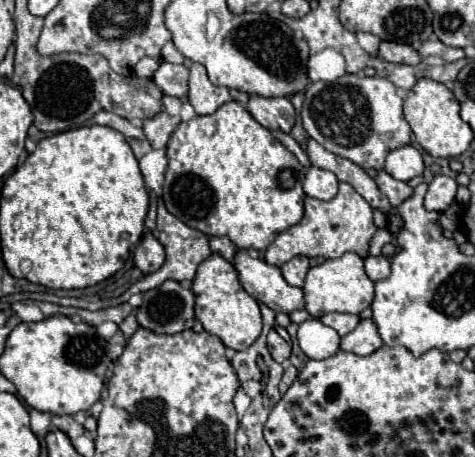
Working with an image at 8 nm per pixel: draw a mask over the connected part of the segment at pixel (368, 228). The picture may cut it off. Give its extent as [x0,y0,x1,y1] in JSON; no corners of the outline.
[265,182,375,266]

